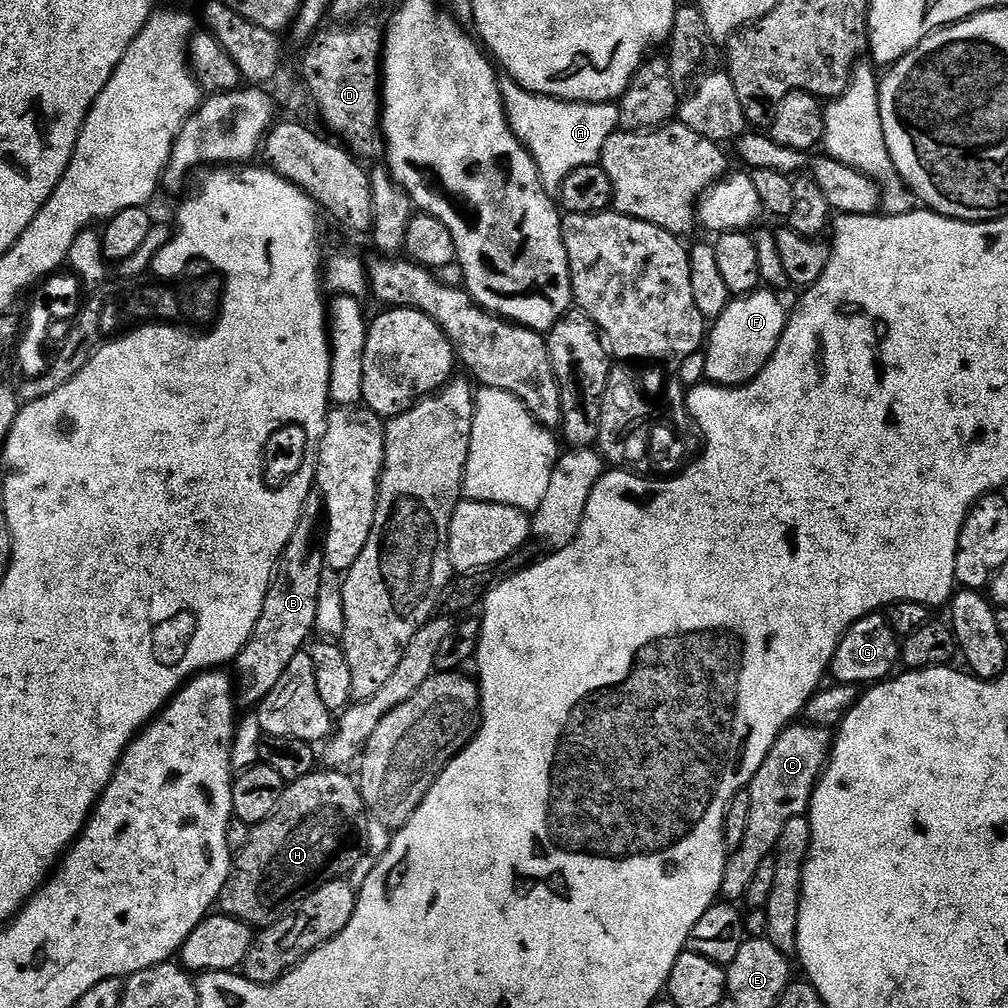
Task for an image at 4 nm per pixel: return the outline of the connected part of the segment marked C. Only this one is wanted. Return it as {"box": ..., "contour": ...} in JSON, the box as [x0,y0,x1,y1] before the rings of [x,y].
{"box":[720,722,833,901],"contour":[[[793,722],[780,733],[746,789],[752,800],[750,822],[746,822],[746,835],[737,848],[731,849],[724,866],[720,896],[725,901],[743,901],[754,873],[758,871],[758,866],[762,866],[762,858],[773,855],[786,822],[805,815],[811,809],[816,781],[828,767],[833,739],[829,729],[817,728],[807,722]]]}

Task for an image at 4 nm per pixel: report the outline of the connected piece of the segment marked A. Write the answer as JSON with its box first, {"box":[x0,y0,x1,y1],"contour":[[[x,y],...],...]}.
{"box":[500,78,620,198],"contour":[[[510,78],[500,80],[500,93],[512,133],[534,158],[544,191],[553,198],[559,197],[566,178],[578,170],[578,166],[599,164],[602,146],[606,146],[607,139],[620,128],[620,105],[616,102],[579,104],[573,100],[539,96]]]}

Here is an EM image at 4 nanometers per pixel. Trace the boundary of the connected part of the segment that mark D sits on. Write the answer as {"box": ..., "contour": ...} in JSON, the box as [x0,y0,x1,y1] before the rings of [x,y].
{"box":[302,19,385,162],"contour":[[[368,19],[325,27],[317,32],[307,41],[302,71],[302,83],[311,103],[316,103],[320,111],[321,122],[361,162],[369,162],[385,151],[382,131],[384,28]]]}

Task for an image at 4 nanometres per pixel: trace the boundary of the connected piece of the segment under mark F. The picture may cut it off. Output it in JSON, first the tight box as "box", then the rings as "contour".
{"box":[704,290,786,388],"contour":[[[757,290],[732,299],[717,320],[711,321],[706,336],[704,380],[721,388],[739,388],[750,383],[776,352],[784,333],[786,308],[772,290]]]}

